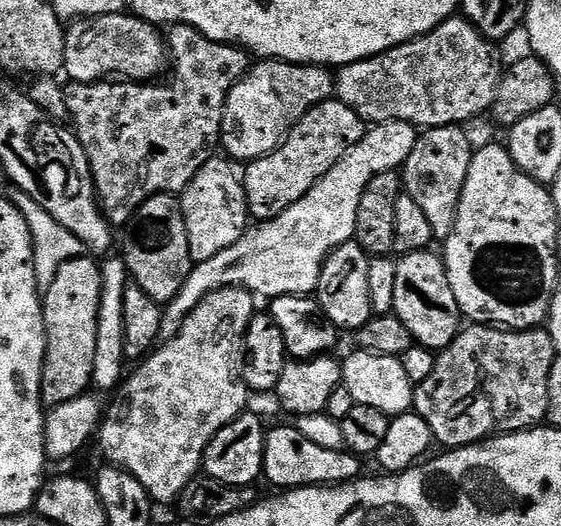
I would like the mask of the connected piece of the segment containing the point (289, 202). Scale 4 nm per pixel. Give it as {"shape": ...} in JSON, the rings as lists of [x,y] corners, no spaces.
{"shape":[[[332,98],[313,106],[291,128],[283,143],[267,156],[252,160],[242,173],[243,189],[247,191],[247,211],[256,221],[273,219],[289,210],[320,178],[342,158],[367,132],[368,125],[348,104]]]}

